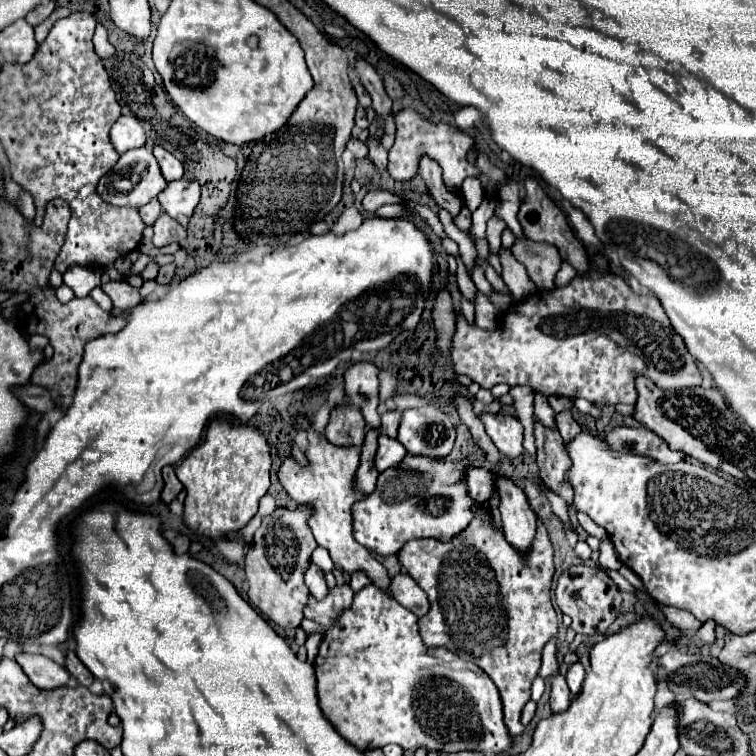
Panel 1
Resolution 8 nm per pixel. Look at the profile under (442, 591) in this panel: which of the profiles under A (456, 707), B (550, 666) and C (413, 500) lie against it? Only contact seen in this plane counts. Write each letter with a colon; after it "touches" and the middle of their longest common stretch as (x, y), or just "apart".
A: touches (476, 666)
B: touches (541, 654)
C: touches (439, 538)

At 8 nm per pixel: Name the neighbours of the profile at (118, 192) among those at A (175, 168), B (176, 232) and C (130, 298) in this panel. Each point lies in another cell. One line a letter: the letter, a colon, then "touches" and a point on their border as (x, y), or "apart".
A: touches (159, 166)
B: apart
C: apart

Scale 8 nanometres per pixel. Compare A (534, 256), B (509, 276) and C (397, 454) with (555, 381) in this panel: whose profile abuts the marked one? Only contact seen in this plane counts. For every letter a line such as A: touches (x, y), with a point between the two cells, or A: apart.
A: touches (546, 290)
B: touches (527, 298)
C: apart

